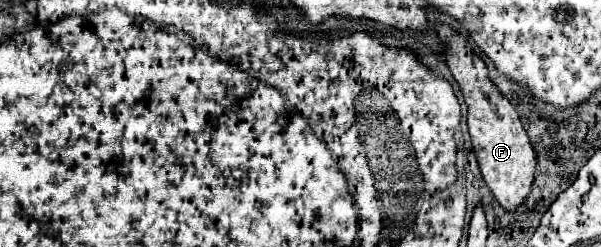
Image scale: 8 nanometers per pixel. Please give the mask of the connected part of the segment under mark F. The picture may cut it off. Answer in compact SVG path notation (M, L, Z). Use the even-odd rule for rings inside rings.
M444 28L438 32L440 40L446 44L446 62L448 68L458 82L464 102L468 106L468 132L472 140L474 154L478 158L480 174L488 184L490 192L498 200L498 204L506 212L514 212L524 204L530 194L536 170L536 154L530 146L528 134L520 124L516 108L496 90L496 86L488 80L488 68L484 60L472 52L470 42L464 36L458 36L452 28Z

